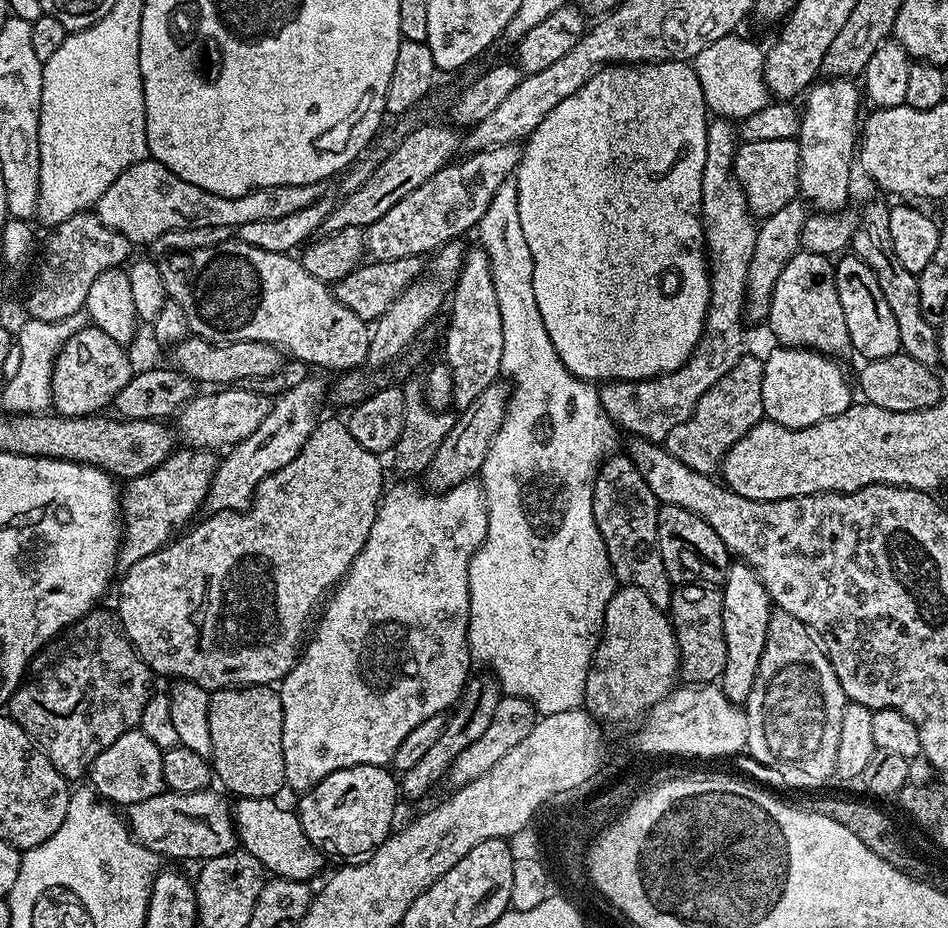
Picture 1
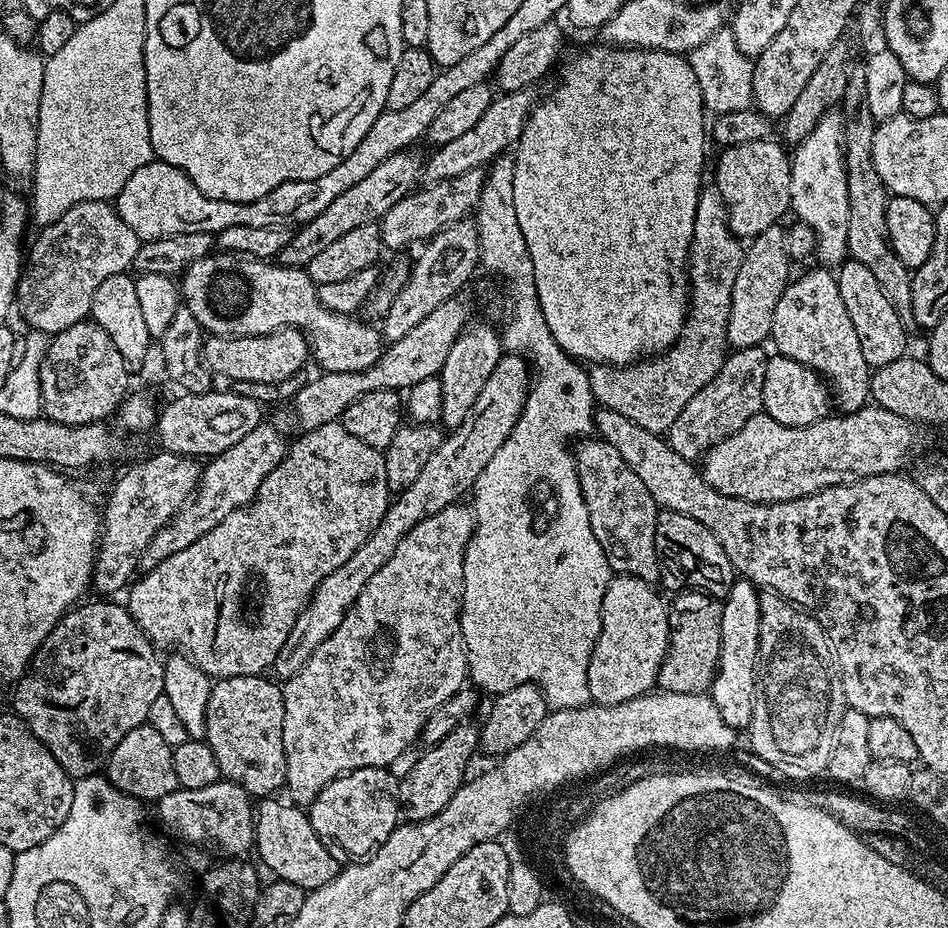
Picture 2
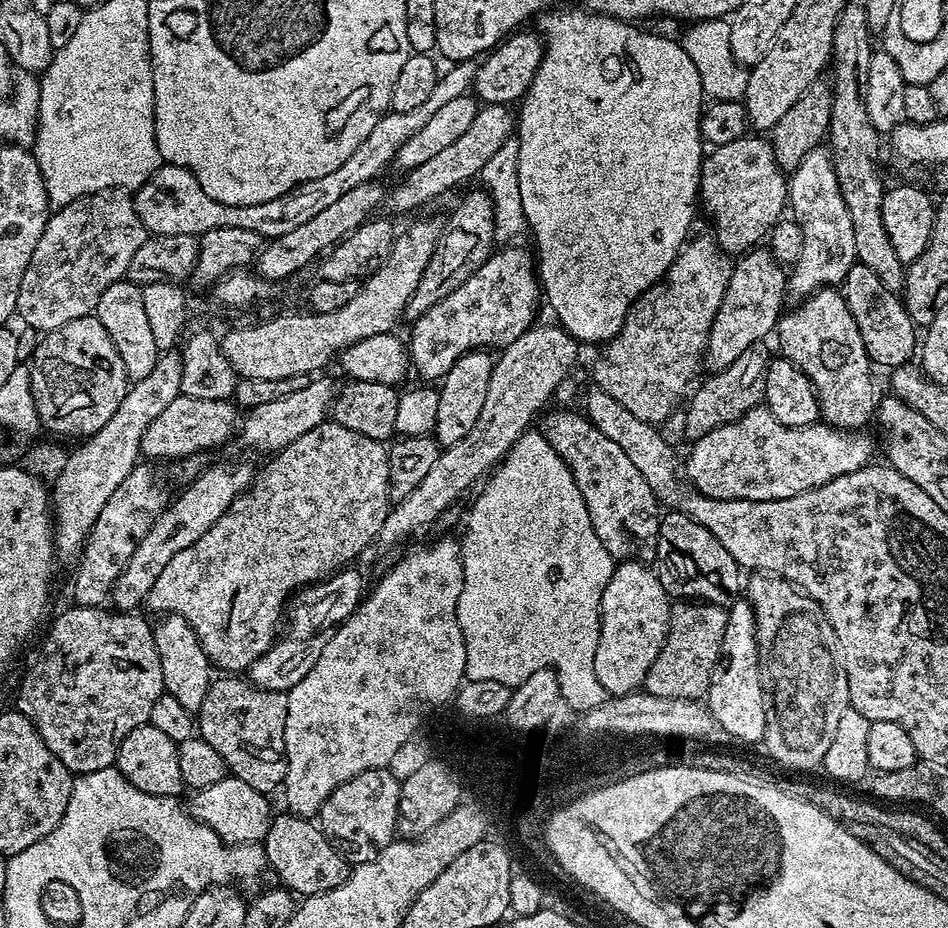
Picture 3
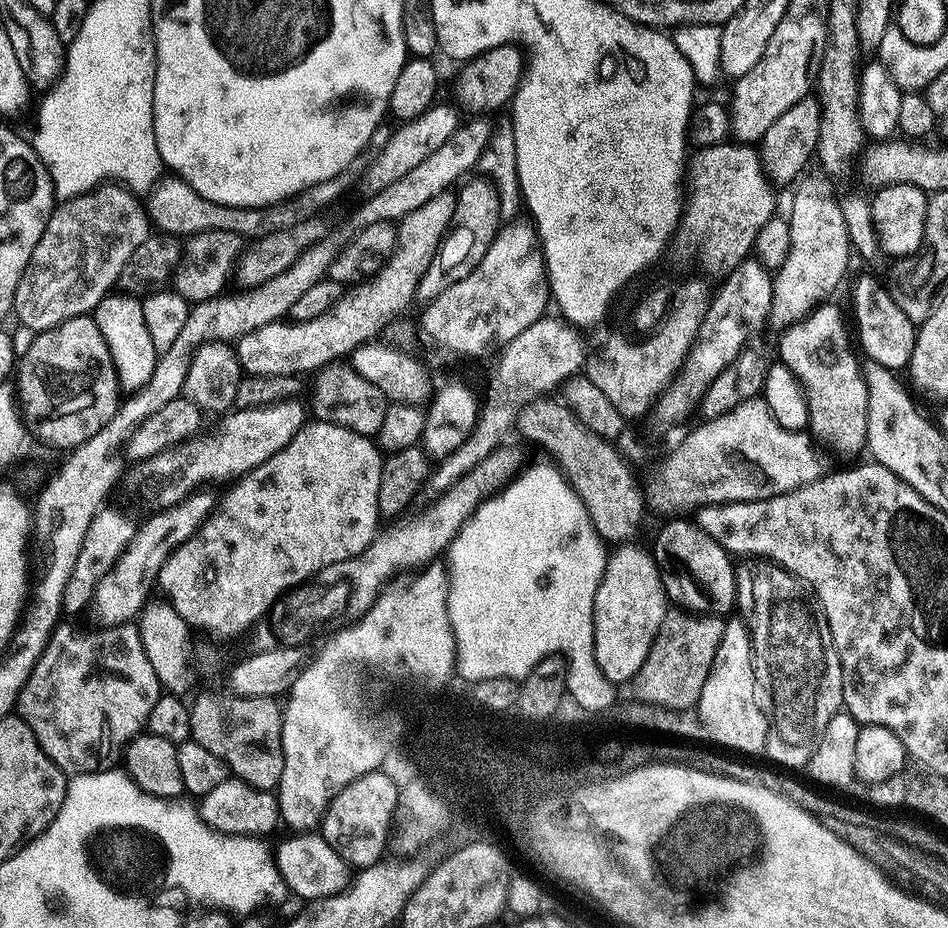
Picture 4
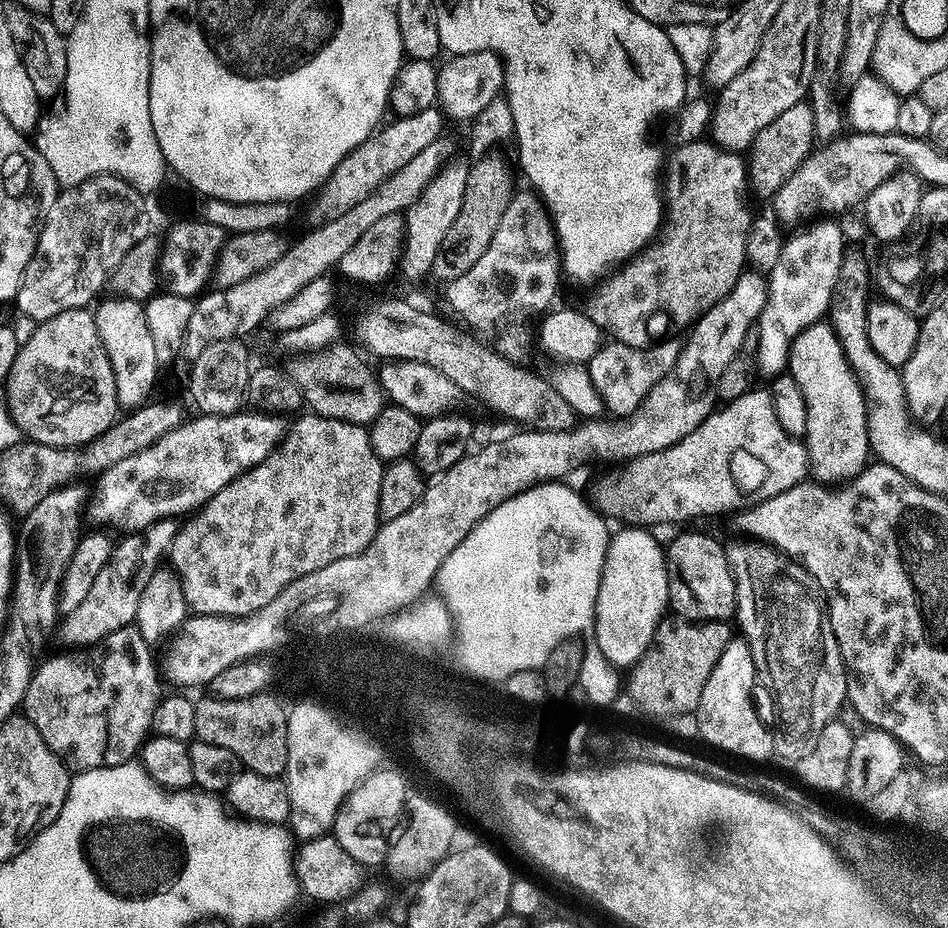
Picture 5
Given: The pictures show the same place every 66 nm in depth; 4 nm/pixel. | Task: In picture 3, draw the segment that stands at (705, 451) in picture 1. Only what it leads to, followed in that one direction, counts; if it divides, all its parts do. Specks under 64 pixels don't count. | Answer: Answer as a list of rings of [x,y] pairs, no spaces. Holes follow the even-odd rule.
[[[753,346],[746,350],[746,354],[734,358],[734,362],[730,362],[730,366],[726,366],[721,372],[712,372],[709,380],[696,393],[691,393],[692,401],[684,412],[684,432],[689,436],[689,441],[695,442],[710,429],[728,424],[763,401],[768,361],[769,357],[763,356],[759,347]]]

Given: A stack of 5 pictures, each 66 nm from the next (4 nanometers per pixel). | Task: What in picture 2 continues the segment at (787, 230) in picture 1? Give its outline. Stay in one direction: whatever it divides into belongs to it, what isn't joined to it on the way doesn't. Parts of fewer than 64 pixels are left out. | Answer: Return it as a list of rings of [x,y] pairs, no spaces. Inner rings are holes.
[[[775,224],[770,226],[770,230],[762,230],[762,234],[747,241],[742,266],[738,266],[738,278],[734,278],[734,294],[730,298],[730,314],[726,326],[727,343],[733,349],[755,348],[771,337],[774,306],[778,306],[778,298],[782,298],[790,279],[790,259],[784,238],[785,229]]]

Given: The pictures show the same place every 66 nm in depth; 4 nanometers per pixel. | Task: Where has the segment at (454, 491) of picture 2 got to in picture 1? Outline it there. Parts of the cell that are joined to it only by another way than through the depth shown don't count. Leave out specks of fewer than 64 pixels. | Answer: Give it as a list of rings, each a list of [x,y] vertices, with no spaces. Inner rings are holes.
[[[496,381],[486,390],[482,390],[482,393],[474,398],[474,402],[459,413],[454,432],[447,435],[445,442],[442,442],[438,448],[433,462],[424,474],[424,478],[428,480],[429,489],[436,492],[444,491],[460,485],[462,481],[469,480],[479,473],[481,466],[484,465],[488,446],[497,436],[504,421],[509,395],[509,387],[501,381]]]

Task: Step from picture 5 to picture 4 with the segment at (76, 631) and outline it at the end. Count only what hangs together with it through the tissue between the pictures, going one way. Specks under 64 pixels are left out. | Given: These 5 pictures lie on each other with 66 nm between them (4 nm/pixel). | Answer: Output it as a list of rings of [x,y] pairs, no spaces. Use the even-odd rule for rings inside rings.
[[[198,490],[181,504],[153,511],[152,517],[144,525],[141,523],[137,527],[132,540],[124,547],[124,553],[97,584],[96,593],[90,603],[90,612],[96,615],[97,625],[113,628],[115,624],[126,624],[139,617],[140,611],[153,595],[152,584],[154,588],[161,566],[168,561],[168,557],[178,545],[196,533],[197,528],[204,524],[205,518],[216,507],[217,497],[212,497],[208,492],[211,491]]]

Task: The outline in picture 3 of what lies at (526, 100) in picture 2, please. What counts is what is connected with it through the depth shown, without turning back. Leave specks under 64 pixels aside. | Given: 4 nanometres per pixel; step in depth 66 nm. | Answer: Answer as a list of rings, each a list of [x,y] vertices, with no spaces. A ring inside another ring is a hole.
[[[486,104],[477,111],[474,123],[461,134],[451,146],[445,146],[434,158],[424,158],[422,166],[403,173],[401,184],[396,184],[385,195],[383,207],[392,212],[412,212],[423,204],[439,198],[443,192],[464,184],[481,175],[488,164],[497,159],[502,142],[510,139],[514,132],[514,112],[506,104]]]

